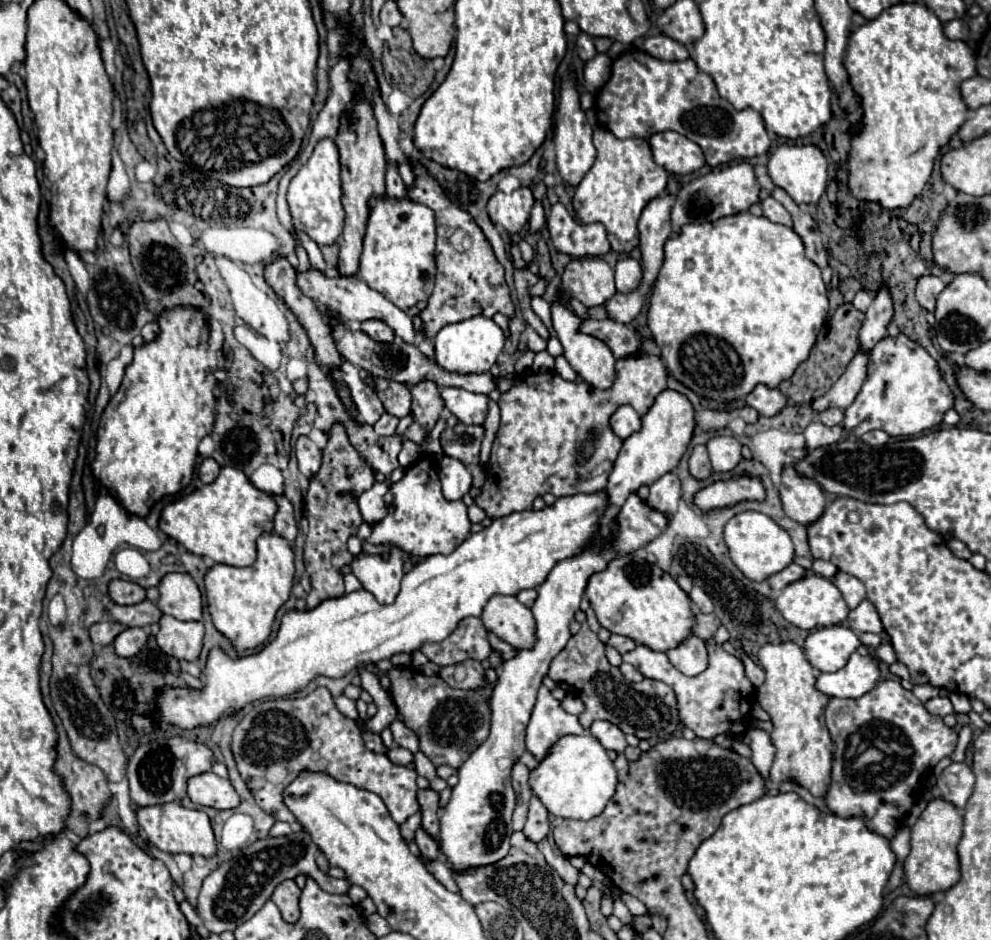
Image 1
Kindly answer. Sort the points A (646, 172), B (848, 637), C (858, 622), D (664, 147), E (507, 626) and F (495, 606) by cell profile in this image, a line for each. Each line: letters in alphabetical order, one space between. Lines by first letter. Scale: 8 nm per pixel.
A
B
C
D
E F

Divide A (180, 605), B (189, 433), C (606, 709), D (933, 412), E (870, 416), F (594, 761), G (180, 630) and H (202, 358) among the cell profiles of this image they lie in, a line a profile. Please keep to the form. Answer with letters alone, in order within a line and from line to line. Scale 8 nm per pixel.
A
B H
C
D E
F
G

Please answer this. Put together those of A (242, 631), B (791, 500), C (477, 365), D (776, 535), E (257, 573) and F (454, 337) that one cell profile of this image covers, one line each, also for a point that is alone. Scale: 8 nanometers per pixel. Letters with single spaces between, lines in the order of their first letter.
A E
B
C F
D

